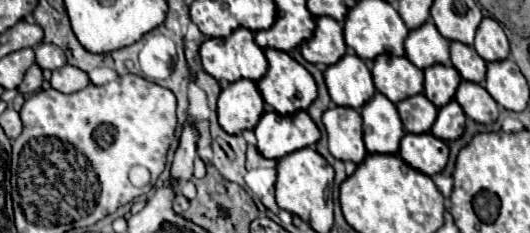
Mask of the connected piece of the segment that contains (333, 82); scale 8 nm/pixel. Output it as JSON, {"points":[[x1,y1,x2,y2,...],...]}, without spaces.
{"points":[[345,54,337,64,329,66,325,70,325,82,335,106,361,110,375,96,371,72,365,60,355,54]]}

